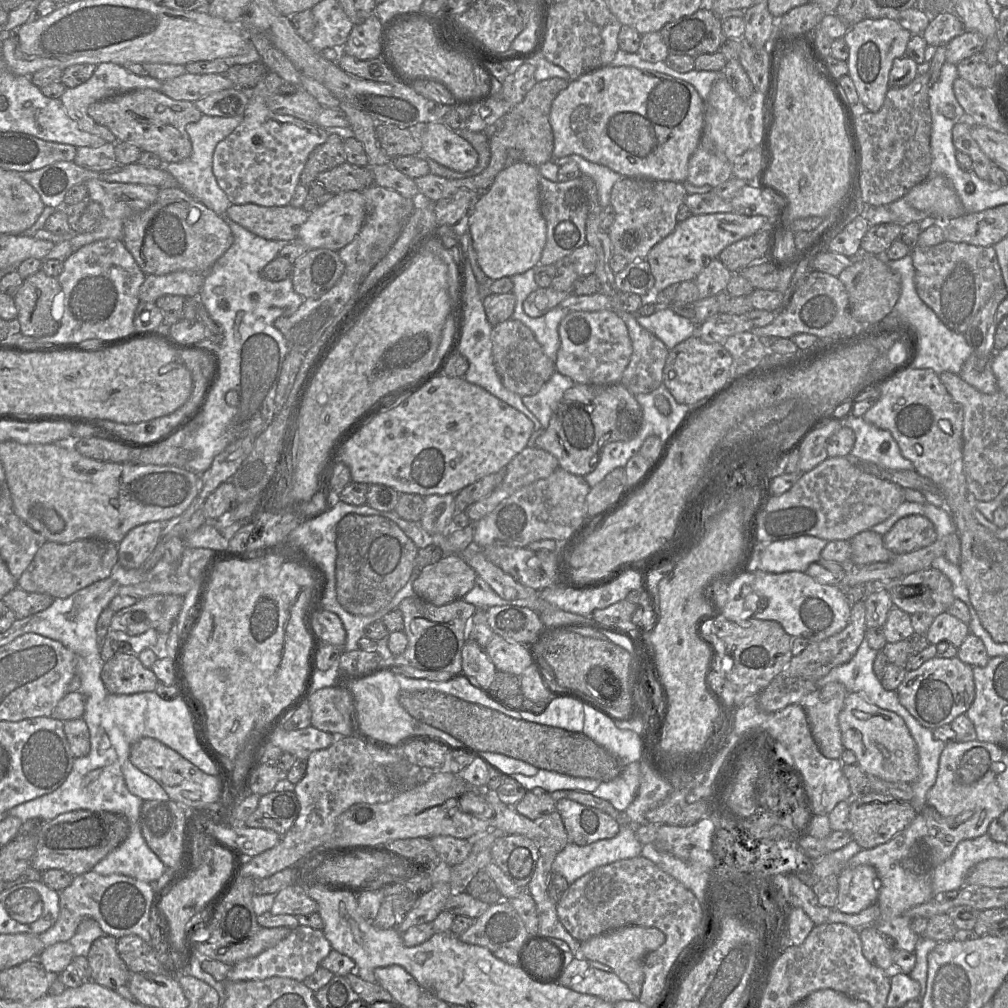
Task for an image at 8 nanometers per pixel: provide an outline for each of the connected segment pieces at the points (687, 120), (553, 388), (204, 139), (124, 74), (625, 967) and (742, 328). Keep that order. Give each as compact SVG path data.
M605 66L588 72L577 79L570 80L566 89L553 100L550 110L550 124L554 136L553 158L578 154L585 159L609 167L623 177L643 177L662 181L684 183L688 176L689 159L700 144L704 127L704 101L697 90L688 82L670 75L640 70L630 66Z
M556 370L537 394L522 396L522 401L524 405L539 419L542 427L546 429L564 392L575 384L576 383L572 378L563 375Z
M203 114L198 122L186 126L186 132L192 144L191 156L181 162L164 163L163 165L164 169L176 179L179 187L220 216L226 215L231 202L218 185L213 173L213 154L217 144L230 135L241 124L242 120L243 115L217 117Z
M108 62L98 64L91 78L85 83L75 88L66 88L60 100L62 101L68 116L74 120L82 130L97 135L103 138L106 142L117 143L118 141L115 135L107 127L98 124L89 116L88 107L95 102L106 100L135 90L149 88L161 91L161 87L162 82L153 77L139 76L127 71L121 65Z
M628 925L591 937L581 942L581 952L586 960L595 960L611 967L638 999L644 980L643 960L665 941L665 935L655 927Z
M718 313L698 325L693 332L693 336L700 338L707 343L723 344L732 335L751 331L752 322L747 315Z

